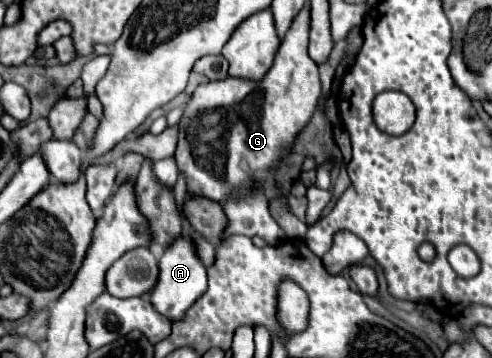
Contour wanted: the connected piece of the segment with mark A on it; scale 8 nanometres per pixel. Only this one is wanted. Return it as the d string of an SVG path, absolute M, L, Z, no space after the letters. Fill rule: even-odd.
M188 236L176 238L172 246L164 250L158 266L160 266L160 278L150 294L150 304L158 314L168 318L170 322L182 320L184 312L194 304L194 300L206 292L206 268L196 256L196 248Z

